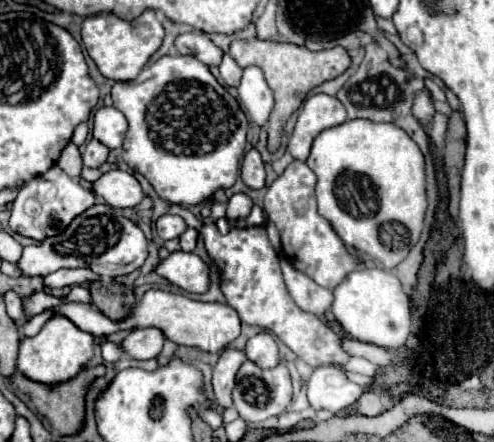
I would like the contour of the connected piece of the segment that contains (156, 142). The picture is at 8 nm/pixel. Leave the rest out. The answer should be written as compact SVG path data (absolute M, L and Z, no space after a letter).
M163 56L147 66L137 80L115 82L113 106L121 110L129 122L123 140L123 160L131 170L143 174L155 188L157 196L169 204L193 206L209 200L217 190L227 190L239 174L239 158L245 150L247 118L237 100L217 82L205 64L195 56Z

